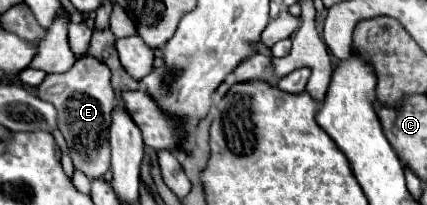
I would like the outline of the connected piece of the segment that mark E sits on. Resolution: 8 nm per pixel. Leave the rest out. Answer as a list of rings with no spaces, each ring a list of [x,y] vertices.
[[[85,56],[65,74],[47,74],[37,88],[37,96],[55,106],[59,130],[67,142],[75,170],[81,170],[89,178],[101,178],[109,170],[109,126],[117,100],[111,88],[111,70],[103,62]]]

